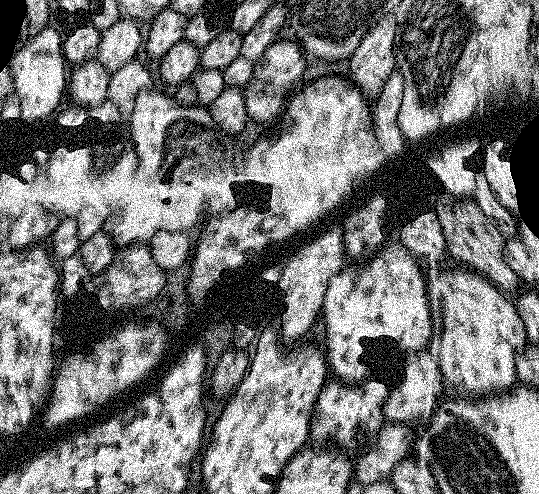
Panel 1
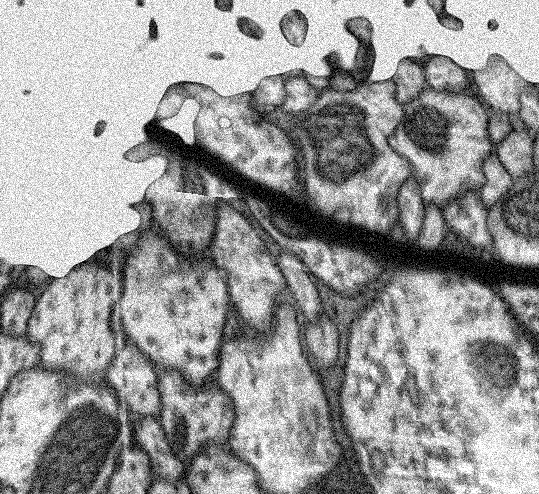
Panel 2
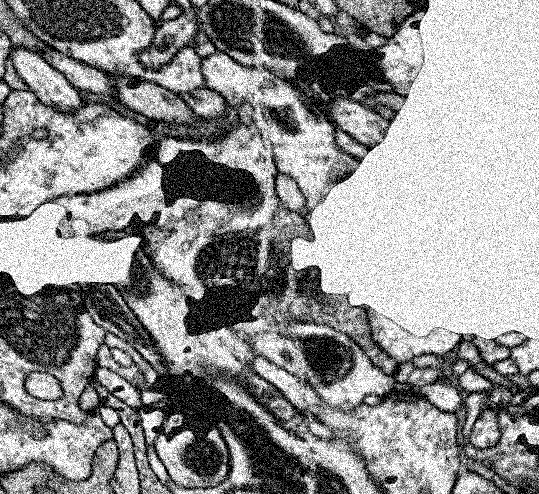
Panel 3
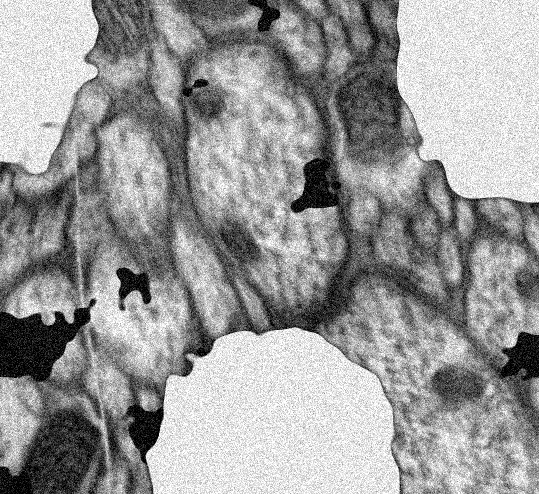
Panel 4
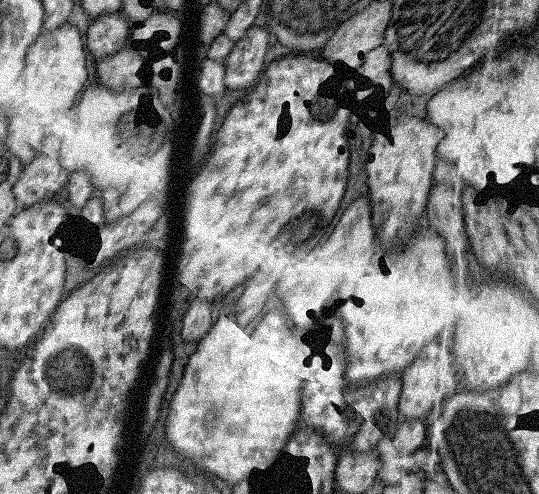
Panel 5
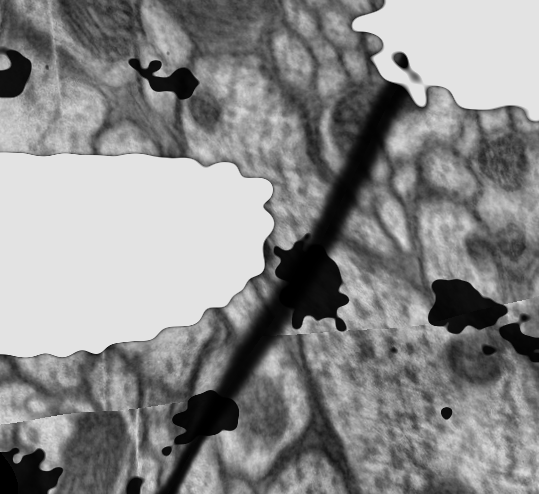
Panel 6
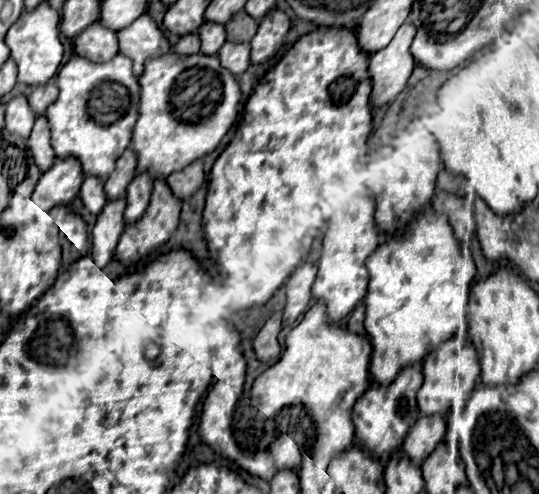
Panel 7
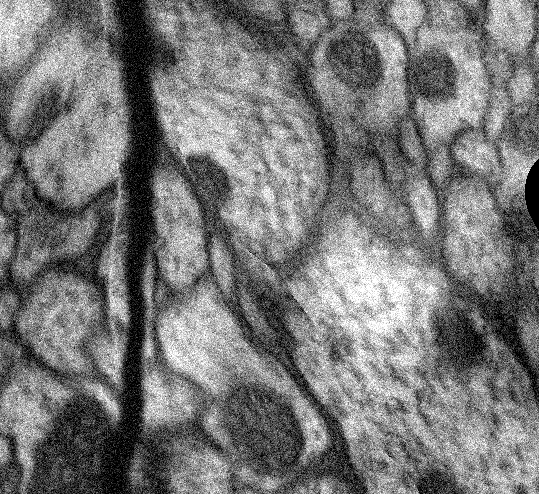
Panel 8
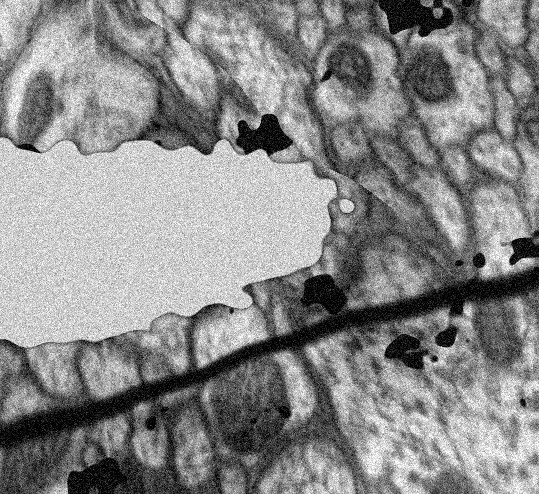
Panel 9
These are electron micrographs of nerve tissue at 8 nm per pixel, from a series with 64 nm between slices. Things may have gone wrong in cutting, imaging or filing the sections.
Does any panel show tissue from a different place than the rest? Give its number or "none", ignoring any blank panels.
3

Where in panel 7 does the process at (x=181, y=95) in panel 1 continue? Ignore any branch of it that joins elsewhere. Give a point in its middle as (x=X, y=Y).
(x=188, y=44)

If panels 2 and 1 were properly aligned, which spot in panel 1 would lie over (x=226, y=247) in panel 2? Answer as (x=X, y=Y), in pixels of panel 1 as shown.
(x=333, y=241)

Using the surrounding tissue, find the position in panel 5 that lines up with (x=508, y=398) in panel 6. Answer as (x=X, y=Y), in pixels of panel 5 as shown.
(x=40, y=403)

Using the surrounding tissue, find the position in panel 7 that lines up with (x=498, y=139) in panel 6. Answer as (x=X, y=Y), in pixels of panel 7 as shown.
(x=12, y=154)

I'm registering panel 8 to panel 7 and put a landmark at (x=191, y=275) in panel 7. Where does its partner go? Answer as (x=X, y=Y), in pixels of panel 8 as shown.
(x=334, y=261)

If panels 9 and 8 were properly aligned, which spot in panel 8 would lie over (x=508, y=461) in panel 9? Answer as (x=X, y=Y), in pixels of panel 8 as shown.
(x=489, y=450)

